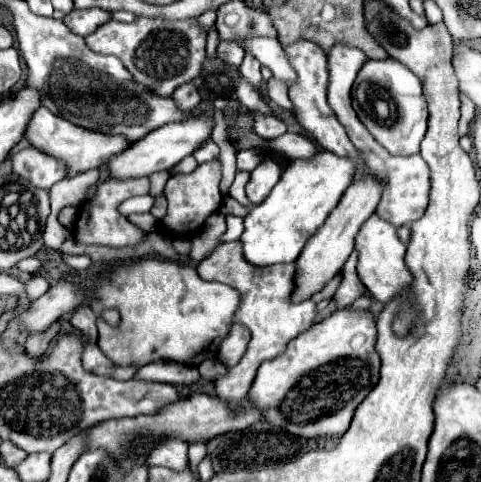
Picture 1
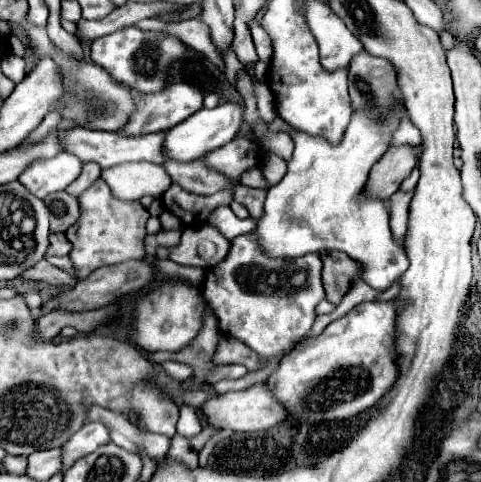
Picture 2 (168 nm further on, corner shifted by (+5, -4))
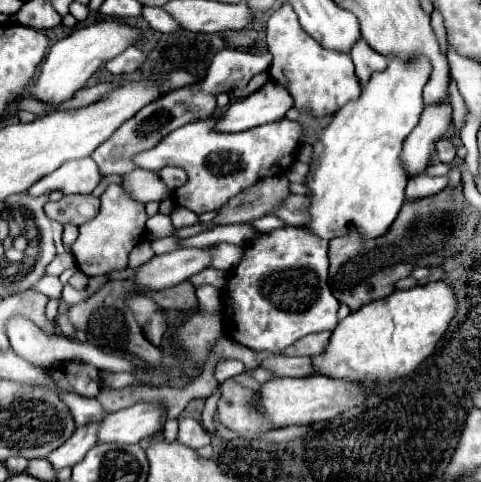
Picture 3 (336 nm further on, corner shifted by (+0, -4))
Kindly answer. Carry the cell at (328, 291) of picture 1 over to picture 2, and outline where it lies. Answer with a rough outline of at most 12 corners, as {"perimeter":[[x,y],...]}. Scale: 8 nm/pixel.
{"perimeter":[[321,252],[327,300],[339,304],[361,264],[345,252]]}

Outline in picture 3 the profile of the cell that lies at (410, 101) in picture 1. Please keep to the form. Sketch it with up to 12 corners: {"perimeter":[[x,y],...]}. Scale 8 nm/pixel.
{"perimeter":[[364,40],[350,50],[362,88],[372,72],[384,70],[388,58],[370,50]]}

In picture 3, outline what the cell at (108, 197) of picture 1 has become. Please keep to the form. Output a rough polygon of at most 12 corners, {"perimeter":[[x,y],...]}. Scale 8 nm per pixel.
{"perimeter":[[110,184],[72,254],[94,278],[128,268],[144,238],[144,204]]}

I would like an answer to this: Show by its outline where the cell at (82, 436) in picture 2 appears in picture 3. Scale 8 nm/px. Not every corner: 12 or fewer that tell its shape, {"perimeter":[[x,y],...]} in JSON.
{"perimeter":[[130,406],[100,422],[98,444],[136,444],[162,426],[158,406]]}

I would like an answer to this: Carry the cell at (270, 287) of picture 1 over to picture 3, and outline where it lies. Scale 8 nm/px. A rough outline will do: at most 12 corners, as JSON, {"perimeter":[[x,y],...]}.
{"perimeter":[[256,234],[228,276],[226,334],[278,354],[334,330],[328,242]]}

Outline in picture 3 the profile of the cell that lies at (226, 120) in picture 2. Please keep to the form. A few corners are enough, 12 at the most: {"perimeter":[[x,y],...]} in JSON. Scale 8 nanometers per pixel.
{"perimeter":[[274,80],[234,100],[216,130],[234,134],[282,120],[290,96]]}

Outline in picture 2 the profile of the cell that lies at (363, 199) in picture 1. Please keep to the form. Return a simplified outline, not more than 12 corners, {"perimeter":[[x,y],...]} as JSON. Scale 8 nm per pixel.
{"perimeter":[[391,146],[367,192],[389,198],[419,164],[419,148]]}

